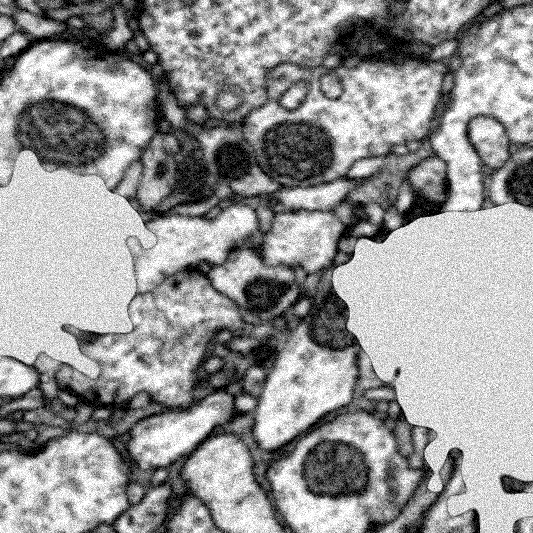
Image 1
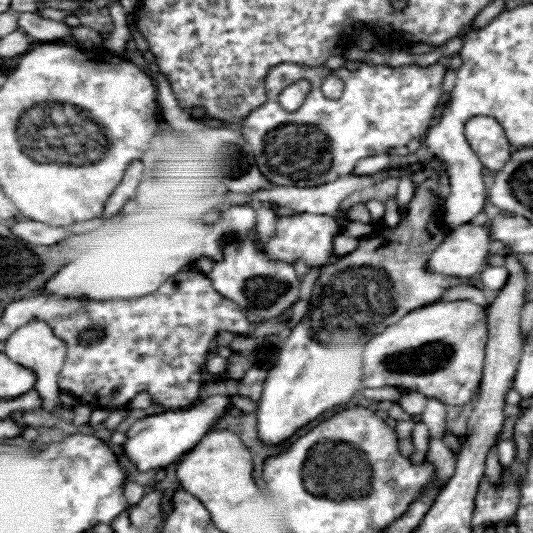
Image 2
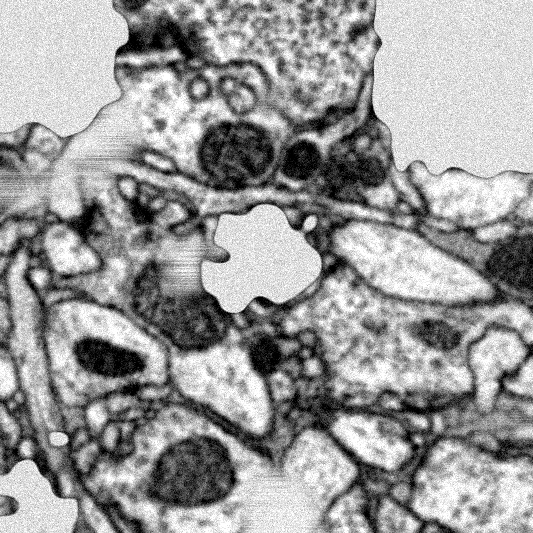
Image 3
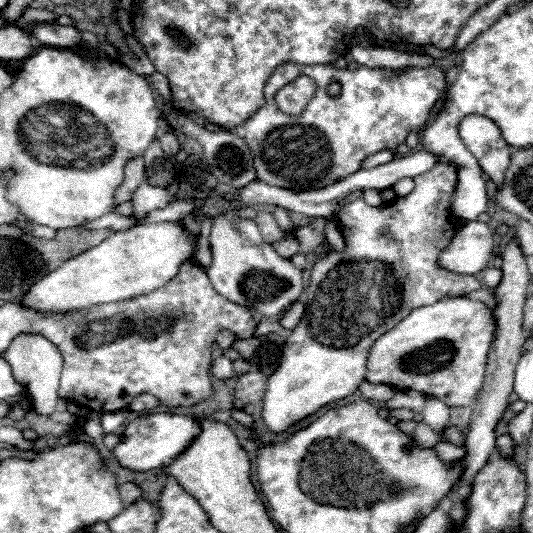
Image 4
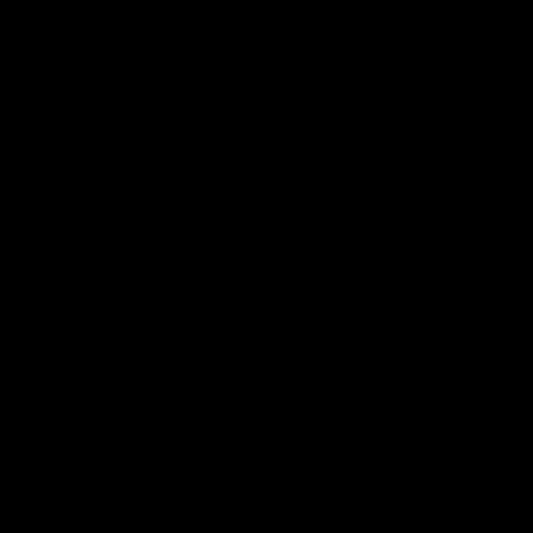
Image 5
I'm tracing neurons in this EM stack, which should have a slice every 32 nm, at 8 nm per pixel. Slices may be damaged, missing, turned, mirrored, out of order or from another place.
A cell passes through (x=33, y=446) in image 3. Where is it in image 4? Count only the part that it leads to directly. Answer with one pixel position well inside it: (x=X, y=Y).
(x=506, y=447)

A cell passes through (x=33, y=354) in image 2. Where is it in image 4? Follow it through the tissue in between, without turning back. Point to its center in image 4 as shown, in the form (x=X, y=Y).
(x=37, y=364)

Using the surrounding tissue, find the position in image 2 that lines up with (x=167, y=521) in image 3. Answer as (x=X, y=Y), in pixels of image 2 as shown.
(x=365, y=521)

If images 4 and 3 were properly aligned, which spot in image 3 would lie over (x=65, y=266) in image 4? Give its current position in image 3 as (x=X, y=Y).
(x=467, y=266)

